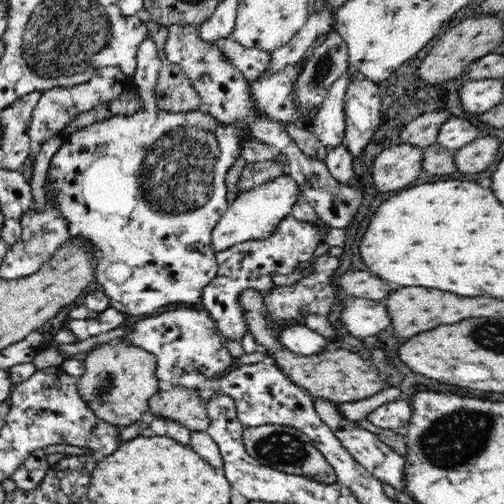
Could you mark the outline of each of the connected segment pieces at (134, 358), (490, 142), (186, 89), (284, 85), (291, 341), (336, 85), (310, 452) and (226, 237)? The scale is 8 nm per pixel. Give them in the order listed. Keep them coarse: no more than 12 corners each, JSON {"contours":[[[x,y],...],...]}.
{"contours":[[[126,342],[88,353],[77,391],[121,428],[159,392],[156,356]],[[485,134],[454,151],[456,171],[486,170],[500,140]],[[166,26],[152,39],[162,61],[152,88],[157,108],[194,111],[201,98],[165,55]],[[302,63],[250,82],[257,108],[280,125],[300,120],[292,88]],[[305,324],[282,326],[279,342],[302,356],[320,354],[328,340]],[[344,70],[314,116],[314,133],[327,148],[345,142]],[[245,427],[248,455],[265,468],[326,484],[334,468],[304,431]],[[288,174],[238,195],[210,234],[214,256],[266,238],[302,198]]]}

